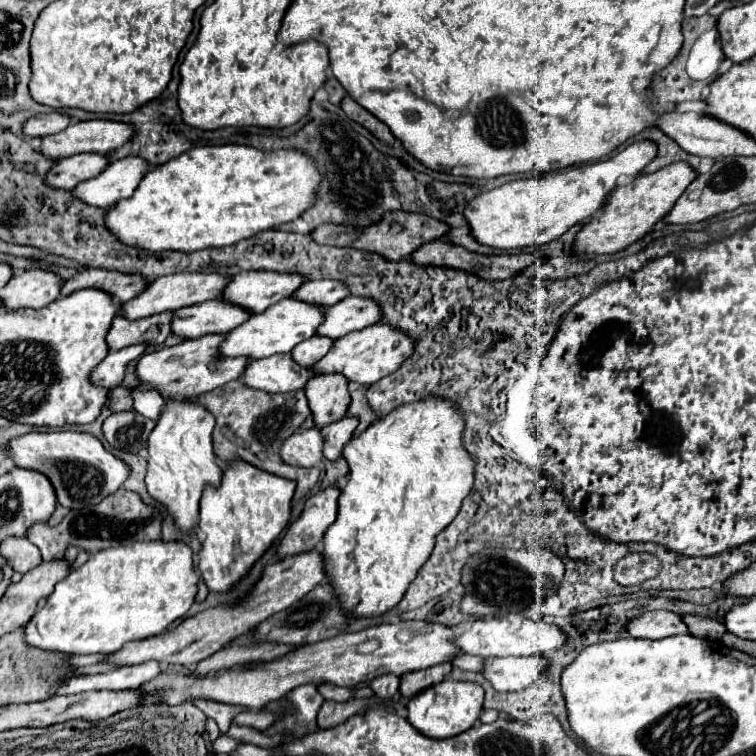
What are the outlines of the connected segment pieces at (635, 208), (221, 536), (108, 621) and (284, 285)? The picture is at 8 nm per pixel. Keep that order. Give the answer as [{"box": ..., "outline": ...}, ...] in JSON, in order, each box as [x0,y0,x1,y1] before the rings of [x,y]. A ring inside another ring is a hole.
[{"box":[575,162,697,256],"outline":[[[673,162],[653,174],[639,174],[633,182],[619,186],[613,190],[613,194],[607,198],[607,204],[595,214],[583,230],[577,234],[575,240],[575,252],[581,256],[595,256],[595,254],[613,254],[635,240],[643,238],[653,230],[653,226],[663,220],[673,204],[679,200],[679,196],[685,192],[685,188],[695,180],[697,172],[687,162]]]},{"box":[199,462,295,592],"outline":[[[227,462],[223,466],[223,476],[219,486],[207,484],[201,496],[201,514],[199,514],[199,528],[205,532],[205,542],[199,552],[201,562],[199,570],[201,576],[211,592],[229,592],[235,584],[245,578],[255,562],[271,548],[271,544],[281,536],[285,526],[291,520],[291,498],[295,492],[295,482],[287,478],[279,478],[275,474],[267,474],[245,462]]]},{"box":[25,540,201,654],"outline":[[[179,540],[135,542],[133,546],[107,548],[91,554],[85,564],[73,568],[69,576],[55,586],[55,592],[47,598],[45,610],[41,608],[29,620],[25,628],[27,644],[67,654],[95,654],[95,652],[113,654],[115,650],[121,650],[127,642],[137,642],[141,638],[163,634],[175,620],[183,618],[191,608],[191,604],[195,602],[197,584],[201,576],[193,568],[191,558],[193,558],[191,546]]]},{"box":[223,270,305,314],"outline":[[[249,270],[235,274],[233,282],[225,288],[223,300],[243,306],[253,314],[261,314],[267,306],[289,298],[305,278],[301,274],[275,274],[271,270]]]}]

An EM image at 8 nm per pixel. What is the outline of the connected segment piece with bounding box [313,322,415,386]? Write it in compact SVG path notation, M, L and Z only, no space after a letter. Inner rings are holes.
M379 322L373 326L367 326L365 330L351 332L343 338L339 338L333 348L323 356L315 366L315 374L327 374L327 372L341 372L351 382L357 382L361 386L371 386L379 382L381 378L395 372L411 354L415 352L415 342L403 334L403 330L395 330L393 326L387 326L387 322Z

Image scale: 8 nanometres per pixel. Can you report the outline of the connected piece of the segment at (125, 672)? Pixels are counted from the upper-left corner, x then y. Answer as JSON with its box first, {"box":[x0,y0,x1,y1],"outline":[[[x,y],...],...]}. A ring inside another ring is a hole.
{"box":[59,662,161,694],"outline":[[[143,662],[139,666],[125,666],[115,672],[97,674],[97,676],[79,676],[67,680],[59,686],[59,694],[79,694],[85,690],[125,690],[125,688],[139,688],[161,674],[159,662]]]}

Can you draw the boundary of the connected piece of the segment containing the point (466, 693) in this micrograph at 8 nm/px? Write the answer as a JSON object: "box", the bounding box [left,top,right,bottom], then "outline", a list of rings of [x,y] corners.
{"box":[407,680,483,738],"outline":[[[443,680],[419,694],[415,694],[407,702],[407,720],[429,738],[451,738],[465,730],[469,730],[483,710],[483,688],[475,682],[457,682]]]}

